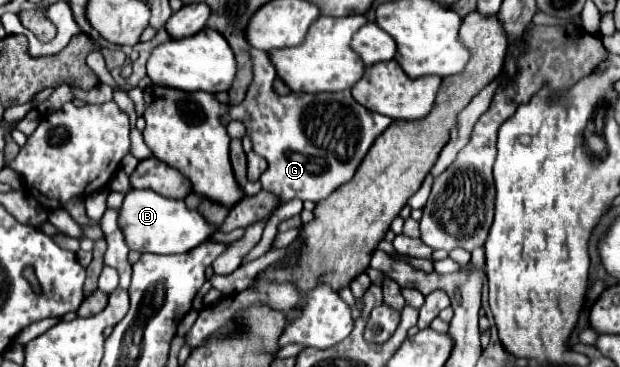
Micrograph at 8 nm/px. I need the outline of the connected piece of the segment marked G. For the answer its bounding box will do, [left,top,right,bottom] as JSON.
[221,49,391,203]

